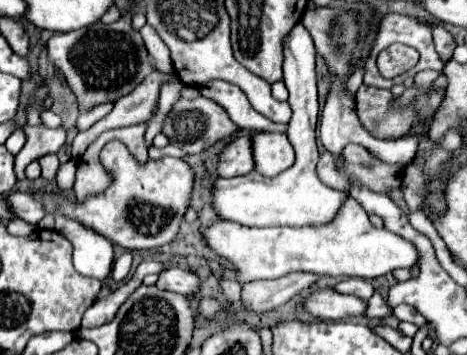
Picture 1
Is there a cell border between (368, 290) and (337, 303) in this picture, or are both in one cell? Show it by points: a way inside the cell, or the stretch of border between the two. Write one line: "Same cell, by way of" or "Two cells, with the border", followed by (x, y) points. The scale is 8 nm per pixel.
Two cells, with the border (333, 286), (335, 290), (338, 291), (338, 293), (342, 293), (343, 295), (356, 295), (357, 297), (360, 297), (361, 299), (364, 299), (368, 302)

